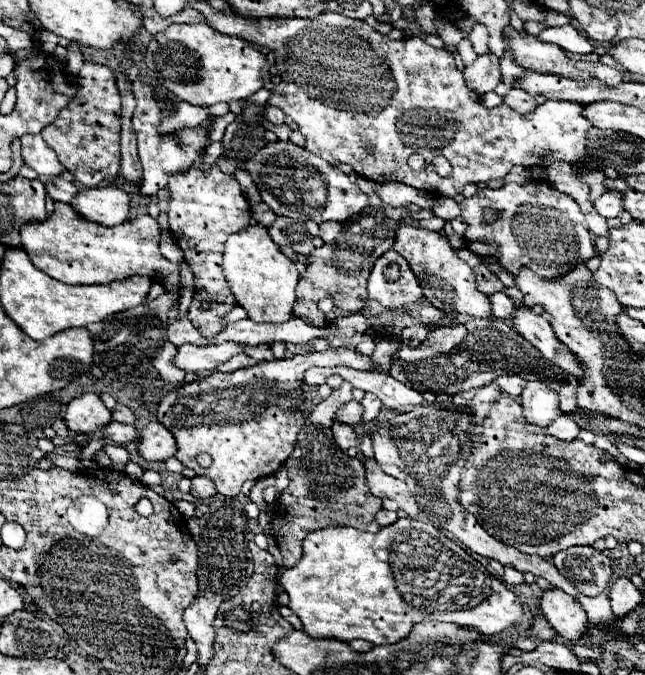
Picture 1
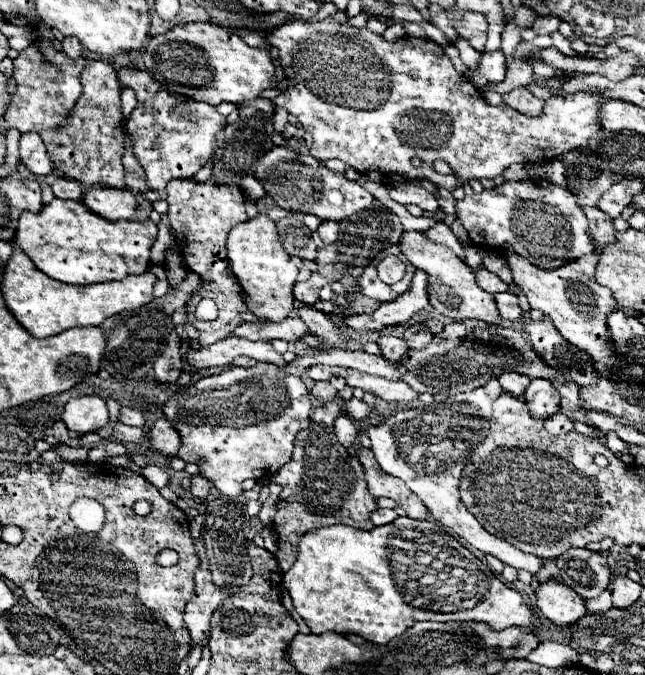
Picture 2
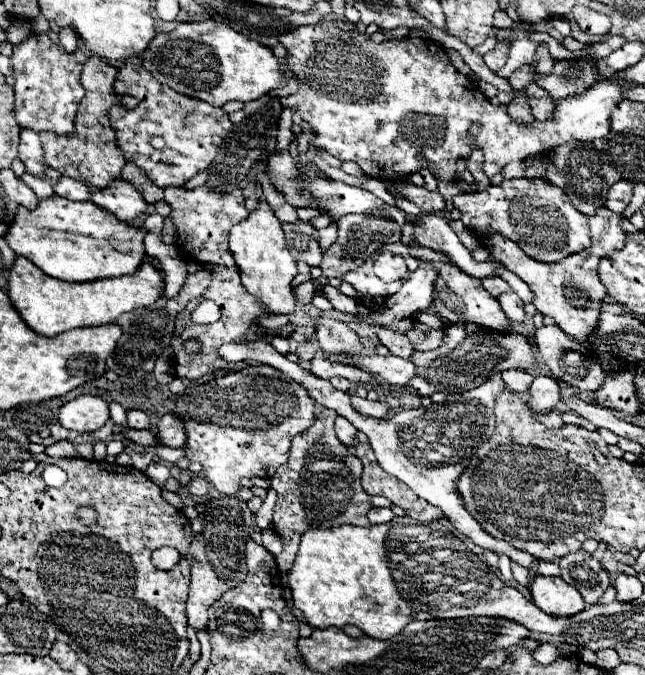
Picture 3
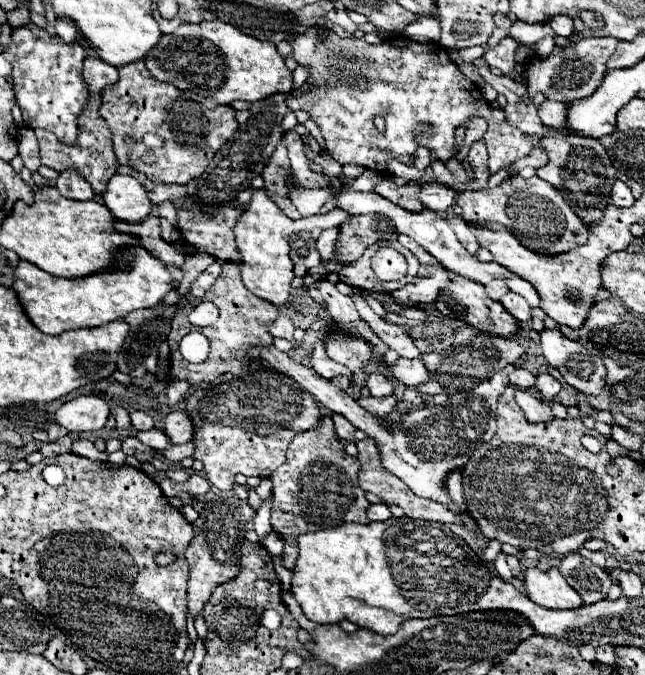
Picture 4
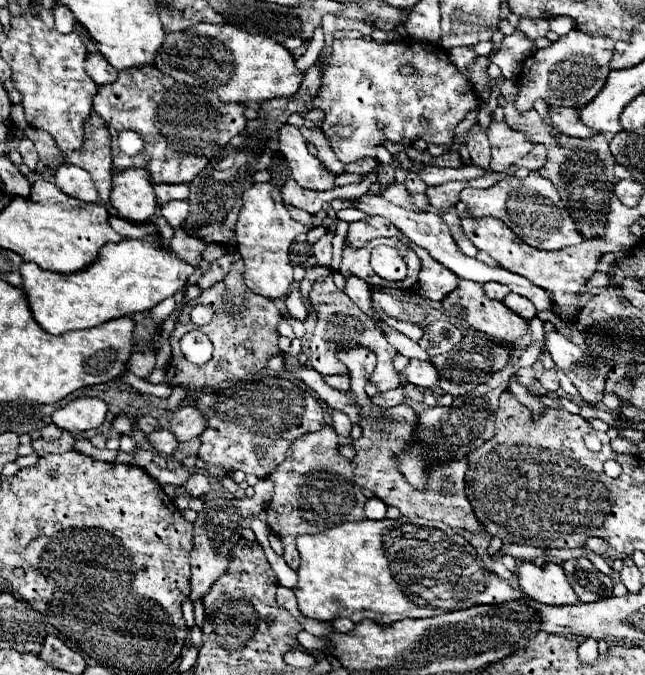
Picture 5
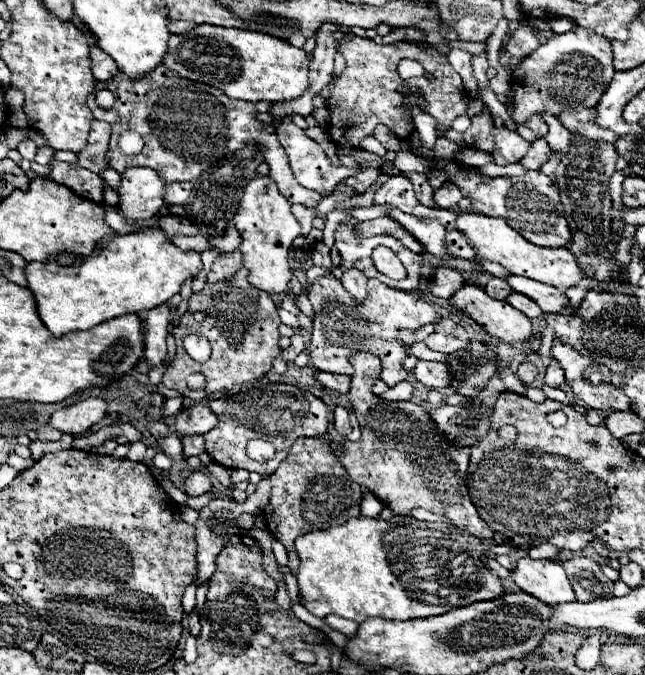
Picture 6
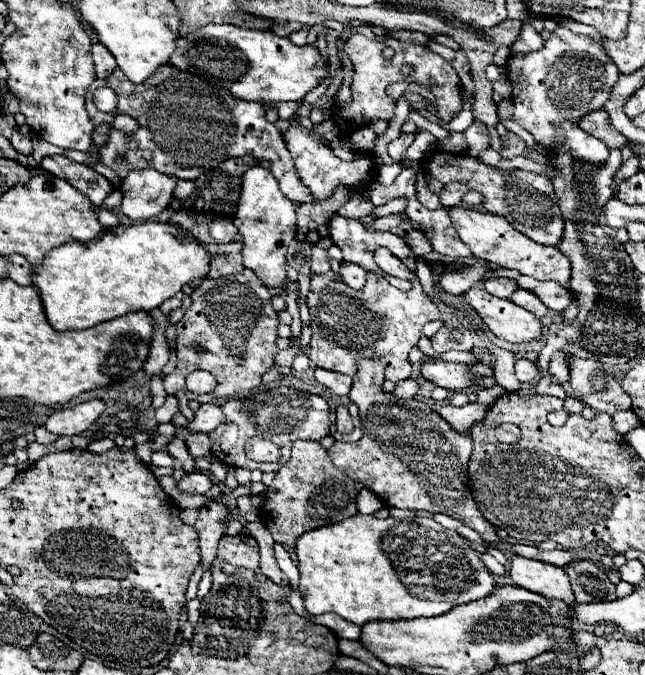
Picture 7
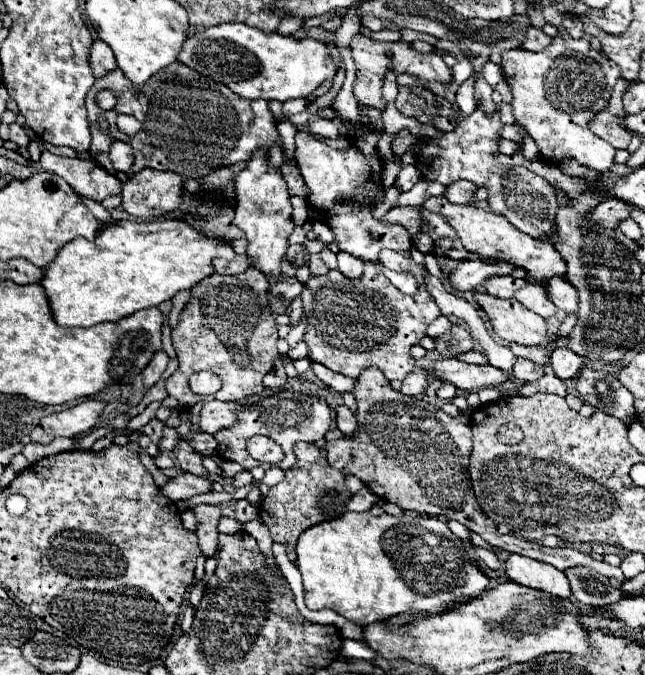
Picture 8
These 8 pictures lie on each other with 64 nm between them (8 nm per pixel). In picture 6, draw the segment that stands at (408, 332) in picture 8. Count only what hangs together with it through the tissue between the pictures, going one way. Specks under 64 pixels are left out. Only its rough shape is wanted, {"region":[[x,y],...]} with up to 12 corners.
{"region":[[334,274],[308,288],[310,362],[351,376],[370,352],[382,380],[408,378],[402,362],[436,308],[420,292],[368,280],[364,302]]}

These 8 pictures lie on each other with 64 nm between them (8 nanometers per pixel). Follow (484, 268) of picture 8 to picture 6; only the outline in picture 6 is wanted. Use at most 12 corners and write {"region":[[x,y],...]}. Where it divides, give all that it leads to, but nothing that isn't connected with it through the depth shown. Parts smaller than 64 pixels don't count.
{"region":[[436,268],[430,290],[438,298],[454,296],[466,284],[462,272]]}

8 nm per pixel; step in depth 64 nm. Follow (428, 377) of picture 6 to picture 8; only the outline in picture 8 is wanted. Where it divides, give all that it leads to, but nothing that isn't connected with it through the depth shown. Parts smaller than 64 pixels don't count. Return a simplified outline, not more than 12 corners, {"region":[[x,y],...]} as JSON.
{"region":[[456,358],[438,360],[434,370],[460,390],[506,386],[514,378],[490,364]]}

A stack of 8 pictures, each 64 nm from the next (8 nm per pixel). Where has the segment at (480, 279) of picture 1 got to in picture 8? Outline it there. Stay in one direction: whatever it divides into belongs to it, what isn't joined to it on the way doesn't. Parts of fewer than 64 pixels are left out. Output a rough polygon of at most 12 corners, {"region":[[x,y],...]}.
{"region":[[494,276],[484,282],[488,294],[514,298],[528,284],[514,276]]}

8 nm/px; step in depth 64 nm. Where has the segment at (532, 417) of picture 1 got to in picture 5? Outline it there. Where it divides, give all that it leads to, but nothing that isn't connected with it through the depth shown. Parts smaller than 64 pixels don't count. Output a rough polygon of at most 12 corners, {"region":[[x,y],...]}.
{"region":[[544,370],[540,382],[546,390],[558,390],[556,370]]}

